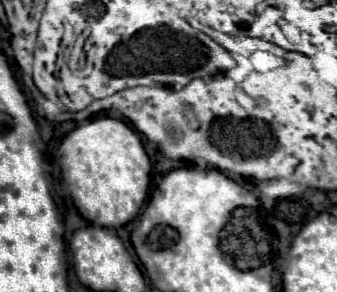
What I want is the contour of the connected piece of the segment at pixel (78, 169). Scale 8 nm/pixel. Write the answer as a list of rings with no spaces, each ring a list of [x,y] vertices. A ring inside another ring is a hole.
[[[92,119],[62,141],[62,173],[72,201],[84,219],[102,227],[116,229],[138,215],[148,193],[150,169],[140,137],[120,119]]]

